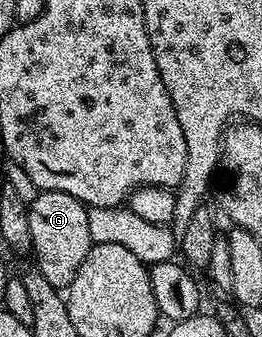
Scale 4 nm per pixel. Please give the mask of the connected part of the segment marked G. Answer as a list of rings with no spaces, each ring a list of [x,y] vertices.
[[[40,191],[37,196],[36,200],[31,200],[27,204],[30,241],[32,242],[30,255],[31,258],[36,258],[35,270],[40,271],[42,277],[46,277],[46,281],[50,281],[50,285],[54,285],[58,289],[67,289],[74,281],[74,273],[78,273],[82,261],[86,261],[86,253],[90,253],[90,249],[94,246],[92,225],[88,222],[88,208],[83,203],[79,203],[74,197],[70,197],[70,193]]]

